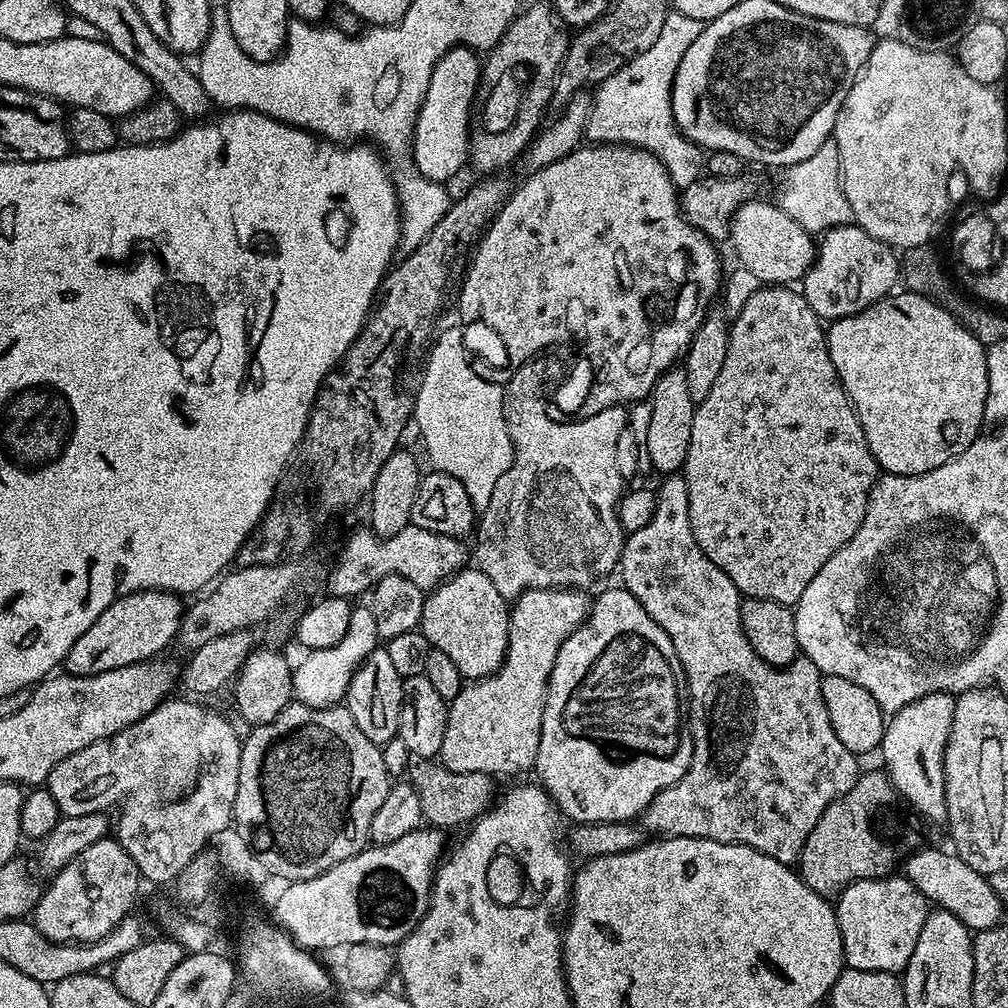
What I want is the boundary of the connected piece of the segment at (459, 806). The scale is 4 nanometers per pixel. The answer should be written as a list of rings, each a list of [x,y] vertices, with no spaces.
[[[420,760],[411,765],[410,783],[418,794],[418,802],[422,802],[424,820],[431,827],[441,830],[456,828],[459,824],[471,825],[494,804],[492,799],[494,780],[487,772],[452,772],[439,762]]]

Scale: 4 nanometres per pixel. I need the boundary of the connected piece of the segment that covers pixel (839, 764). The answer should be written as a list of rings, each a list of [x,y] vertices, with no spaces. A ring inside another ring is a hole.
[[[668,474],[661,480],[664,481],[661,482],[660,488],[658,487],[656,492],[654,518],[650,518],[650,522],[646,522],[646,526],[642,526],[642,530],[631,533],[625,539],[624,549],[620,551],[618,576],[624,579],[621,580],[623,587],[627,588],[630,594],[634,594],[634,598],[638,598],[638,602],[642,602],[646,614],[650,614],[650,618],[654,618],[654,622],[658,622],[658,626],[662,626],[662,630],[666,630],[666,634],[674,646],[676,657],[680,663],[682,680],[686,685],[686,728],[687,731],[688,728],[692,731],[692,745],[690,745],[692,761],[686,774],[682,774],[682,778],[678,782],[674,782],[674,786],[659,792],[644,807],[642,827],[645,833],[659,834],[661,837],[697,836],[707,840],[717,840],[723,844],[745,844],[778,862],[789,866],[795,865],[802,854],[802,846],[806,846],[806,838],[810,838],[810,830],[814,830],[814,826],[818,822],[818,818],[822,818],[826,806],[830,806],[837,796],[841,796],[843,792],[848,792],[855,786],[858,775],[858,769],[856,769],[858,758],[850,750],[846,750],[846,746],[842,746],[838,734],[834,734],[834,726],[830,726],[830,714],[826,714],[826,702],[822,702],[822,686],[820,685],[822,673],[818,666],[814,666],[812,659],[800,654],[788,667],[774,668],[771,664],[767,664],[750,646],[740,621],[740,601],[742,599],[740,589],[734,586],[734,582],[730,582],[730,578],[721,568],[714,566],[714,562],[710,562],[710,558],[706,558],[706,554],[702,554],[702,550],[690,530],[688,491],[683,475]]]

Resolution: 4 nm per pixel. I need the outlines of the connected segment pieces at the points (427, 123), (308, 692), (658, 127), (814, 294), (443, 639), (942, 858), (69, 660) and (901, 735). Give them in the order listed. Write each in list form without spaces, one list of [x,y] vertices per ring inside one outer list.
[[[451,48],[434,66],[426,98],[416,116],[416,130],[411,147],[414,153],[414,167],[427,180],[448,182],[460,167],[465,167],[474,101],[482,84],[482,60],[476,56],[479,55],[471,48]]]
[[[355,605],[350,616],[349,629],[346,630],[342,641],[325,650],[305,653],[300,664],[297,663],[293,667],[292,693],[295,701],[311,708],[337,705],[347,695],[349,683],[359,665],[379,644],[378,628],[371,607]]]
[[[675,10],[669,11],[666,22],[655,33],[652,45],[624,64],[596,92],[591,101],[584,135],[597,144],[630,144],[654,154],[666,166],[677,189],[701,179],[706,156],[699,146],[680,133],[672,113],[672,87],[682,54],[690,50],[690,42],[702,34],[705,21],[690,18]]]
[[[855,223],[838,225],[823,233],[821,240],[824,241],[819,241],[816,258],[802,278],[802,295],[821,321],[831,322],[858,314],[897,287],[895,284],[902,276],[897,253]]]
[[[475,566],[465,567],[425,595],[419,631],[431,647],[447,654],[465,681],[475,682],[500,669],[508,649],[509,601]]]
[[[940,848],[913,851],[902,864],[907,879],[912,881],[925,900],[954,914],[973,933],[994,926],[1005,915],[1006,905],[998,898],[998,894],[994,894],[991,879],[978,870],[970,870],[970,866],[966,866],[960,856],[948,852]]]
[[[135,592],[118,598],[98,618],[94,626],[70,646],[62,668],[69,676],[93,676],[106,670],[152,660],[168,643],[177,639],[182,615],[181,597],[170,592]]]
[[[931,692],[891,713],[884,726],[884,737],[878,749],[884,755],[883,767],[892,785],[932,824],[947,821],[946,786],[944,785],[944,751],[952,729],[956,696],[951,692]]]

